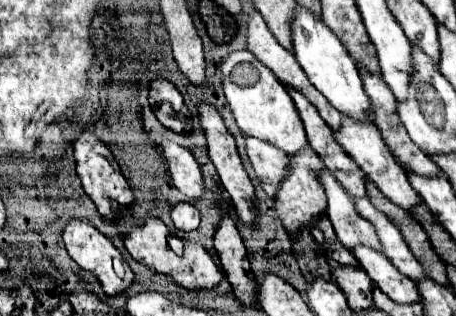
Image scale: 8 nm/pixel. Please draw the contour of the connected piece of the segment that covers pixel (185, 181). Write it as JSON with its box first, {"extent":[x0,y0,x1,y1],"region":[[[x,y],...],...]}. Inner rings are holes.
{"extent":[161,139,205,199],"region":[[[163,139],[161,147],[163,147],[163,155],[167,159],[169,173],[175,187],[181,193],[185,193],[189,199],[199,199],[203,195],[205,185],[203,185],[201,169],[195,157],[191,155],[191,151],[173,143],[171,139]]]}

